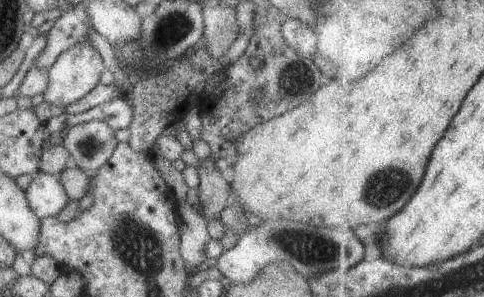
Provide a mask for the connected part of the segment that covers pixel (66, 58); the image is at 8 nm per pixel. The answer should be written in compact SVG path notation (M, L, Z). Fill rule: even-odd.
M78 41L70 49L66 49L58 55L54 63L47 69L48 83L43 91L43 101L51 107L52 115L56 116L62 112L62 107L82 99L88 91L92 91L98 83L100 74L104 71L101 54L89 41Z

